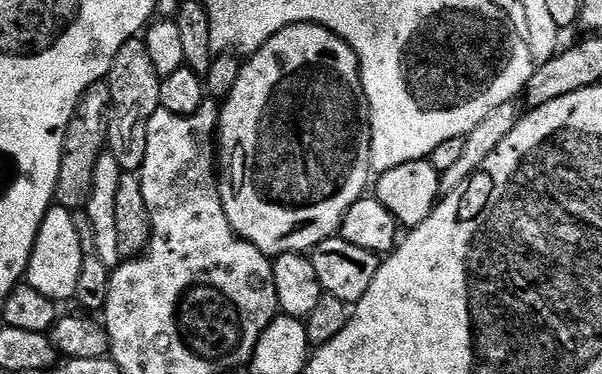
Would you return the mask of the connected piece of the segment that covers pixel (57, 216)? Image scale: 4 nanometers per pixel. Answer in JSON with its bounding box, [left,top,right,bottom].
[26,205,84,300]

